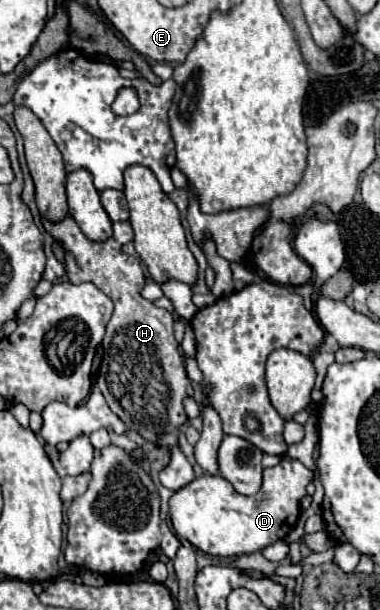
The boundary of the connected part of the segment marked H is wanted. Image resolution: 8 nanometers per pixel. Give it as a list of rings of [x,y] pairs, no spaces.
[[[42,216],[42,226],[54,240],[62,244],[66,252],[64,270],[68,280],[74,284],[94,282],[114,302],[114,314],[106,324],[106,336],[102,342],[104,356],[96,386],[104,394],[110,410],[130,430],[138,432],[146,442],[156,442],[158,446],[168,448],[170,460],[166,468],[160,470],[160,482],[172,492],[186,486],[194,480],[194,468],[180,450],[178,436],[182,424],[188,420],[184,398],[192,398],[194,388],[178,352],[178,342],[174,340],[172,314],[168,310],[156,308],[150,300],[140,296],[140,290],[146,284],[142,268],[136,258],[122,252],[122,244],[130,242],[134,236],[130,224],[116,222],[112,236],[104,242],[86,238],[72,216],[66,216],[60,222],[52,222]]]

